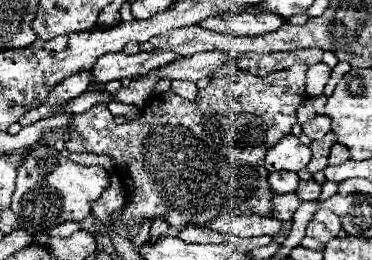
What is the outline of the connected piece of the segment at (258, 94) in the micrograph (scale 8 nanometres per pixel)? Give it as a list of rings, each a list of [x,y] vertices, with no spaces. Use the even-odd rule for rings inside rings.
[[[294,64],[286,70],[280,72],[272,72],[266,76],[254,76],[250,72],[236,72],[236,74],[228,74],[226,78],[218,78],[218,80],[210,80],[210,84],[204,90],[198,90],[198,96],[194,100],[186,100],[174,92],[166,92],[166,94],[154,94],[150,98],[150,102],[142,108],[142,114],[138,120],[128,122],[128,124],[114,124],[112,114],[106,106],[94,106],[94,110],[88,110],[86,114],[74,116],[74,122],[70,124],[72,128],[72,138],[66,142],[68,152],[96,152],[96,154],[108,154],[114,158],[116,162],[116,170],[118,176],[124,184],[124,188],[128,190],[128,204],[124,206],[122,212],[122,220],[126,224],[134,224],[136,220],[142,218],[164,218],[168,220],[174,228],[182,230],[188,224],[198,224],[202,226],[202,222],[208,222],[210,218],[216,218],[218,214],[258,214],[258,216],[270,216],[270,186],[268,186],[268,170],[264,166],[264,156],[268,152],[270,146],[274,146],[280,138],[284,138],[286,134],[290,134],[292,124],[296,124],[296,108],[304,102],[306,96],[306,70],[308,66],[304,64]]]

